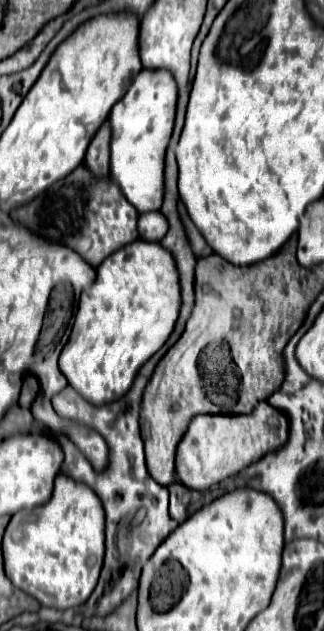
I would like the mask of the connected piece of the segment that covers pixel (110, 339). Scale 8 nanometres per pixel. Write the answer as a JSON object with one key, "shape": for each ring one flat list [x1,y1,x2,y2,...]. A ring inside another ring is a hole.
{"shape":[[136,240,110,254,98,266,96,282,82,292,70,340,60,354,60,370,68,378,68,384,92,404,104,404,122,398,130,390,144,362,150,360,170,338,180,314,180,306,180,276,170,250,162,248,158,242]]}

